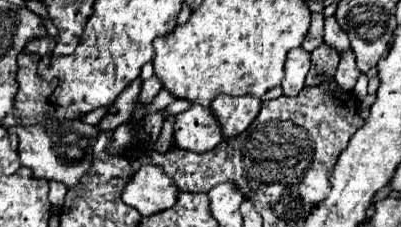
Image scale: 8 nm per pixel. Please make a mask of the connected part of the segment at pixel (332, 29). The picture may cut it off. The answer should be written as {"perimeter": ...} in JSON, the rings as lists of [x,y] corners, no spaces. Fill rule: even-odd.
{"perimeter":[[[329,17],[325,19],[325,43],[333,49],[337,49],[339,53],[345,53],[351,49],[349,45],[349,39],[347,39],[347,33],[339,27],[337,19],[335,17]]]}

